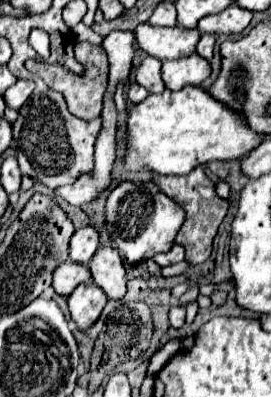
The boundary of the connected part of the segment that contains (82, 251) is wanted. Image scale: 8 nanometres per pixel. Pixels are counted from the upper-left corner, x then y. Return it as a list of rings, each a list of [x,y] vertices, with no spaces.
[[[87,225],[83,229],[77,229],[73,233],[73,239],[71,239],[71,247],[69,247],[69,257],[77,263],[83,263],[87,265],[91,261],[91,257],[95,255],[97,251],[97,245],[99,245],[99,233],[95,227]]]

